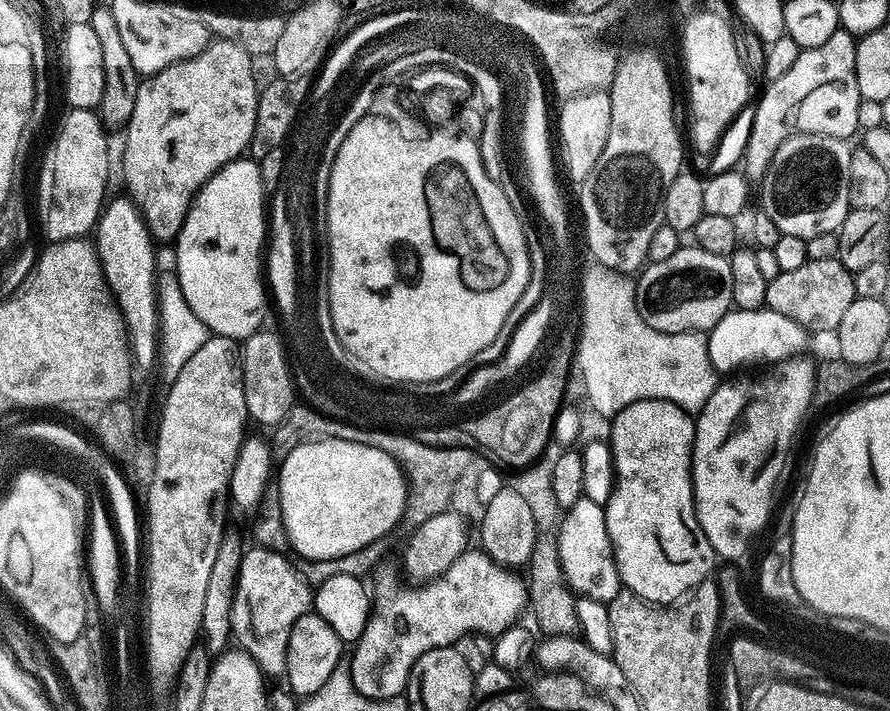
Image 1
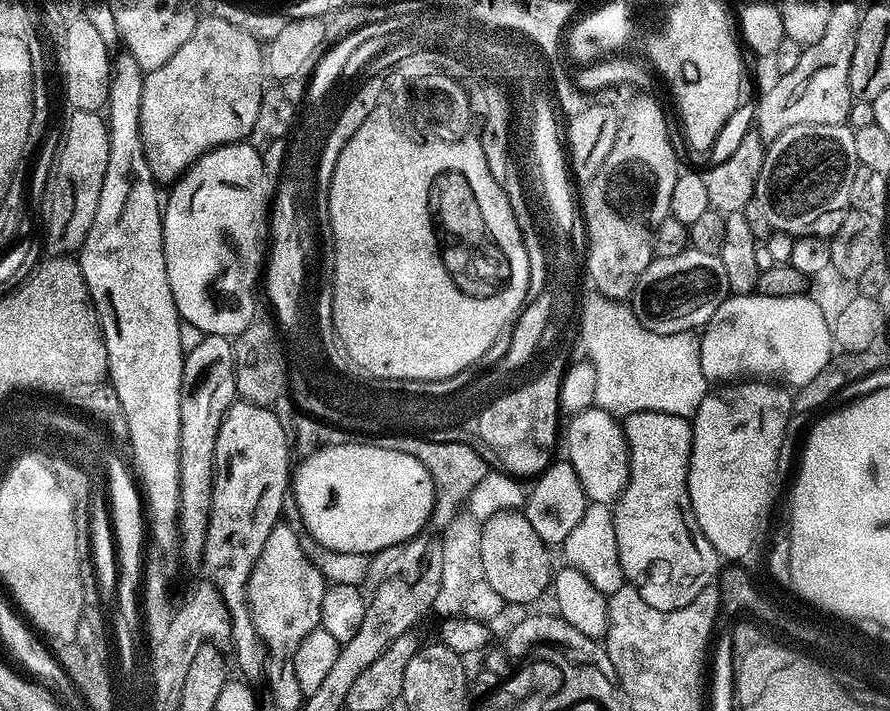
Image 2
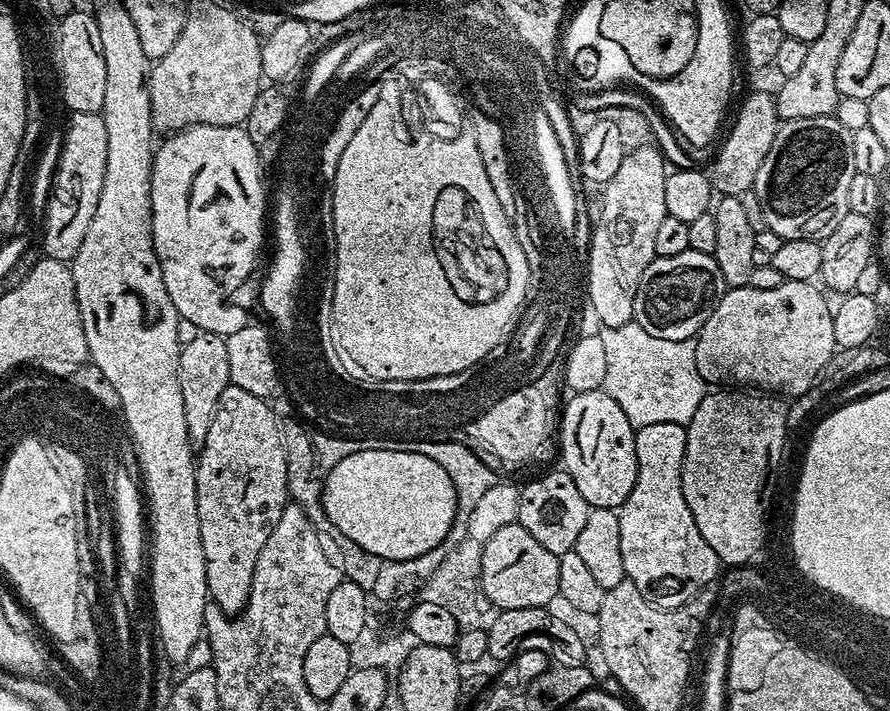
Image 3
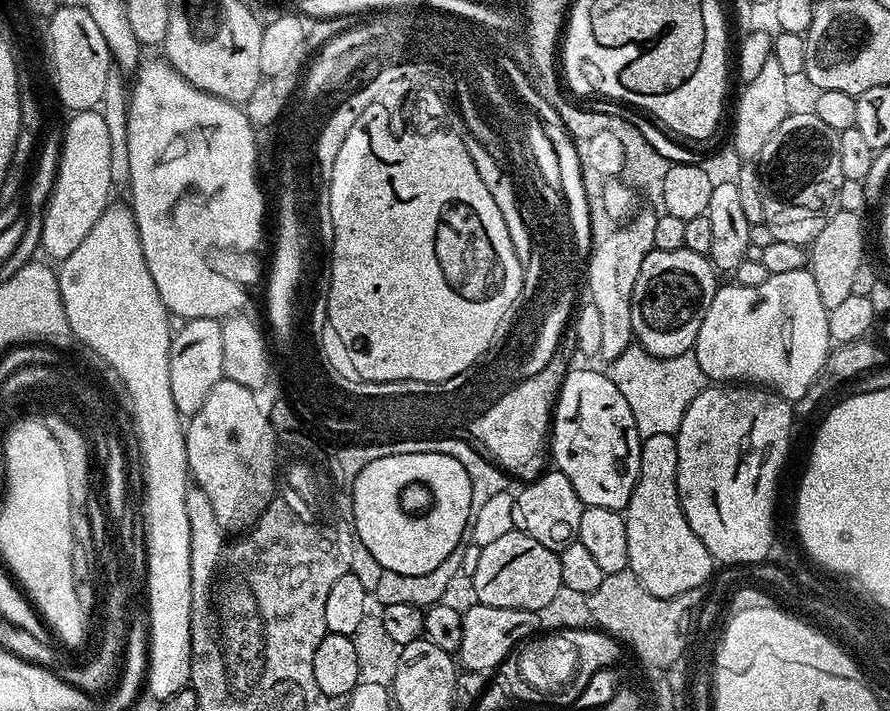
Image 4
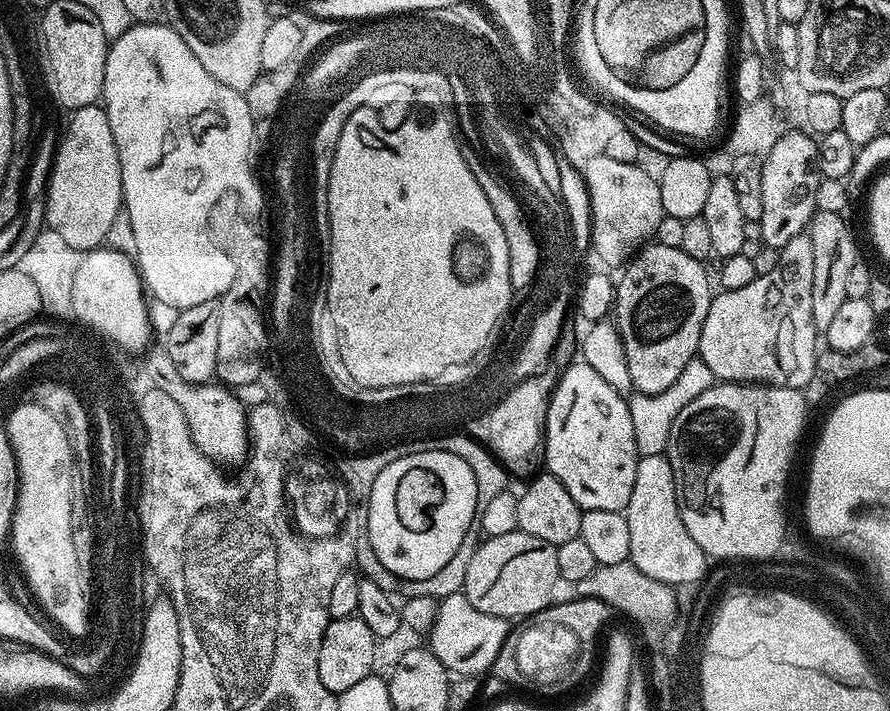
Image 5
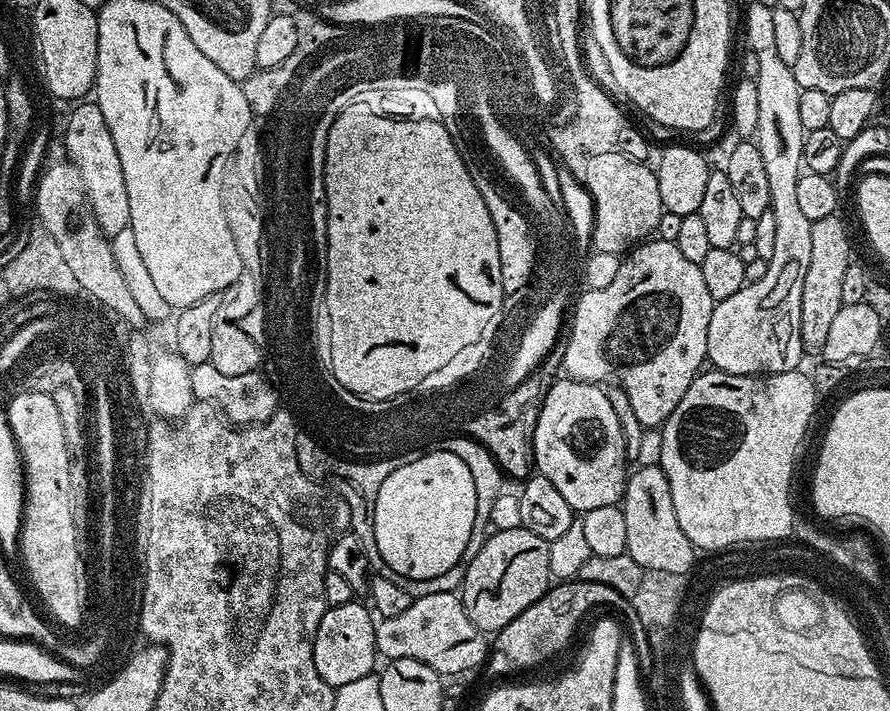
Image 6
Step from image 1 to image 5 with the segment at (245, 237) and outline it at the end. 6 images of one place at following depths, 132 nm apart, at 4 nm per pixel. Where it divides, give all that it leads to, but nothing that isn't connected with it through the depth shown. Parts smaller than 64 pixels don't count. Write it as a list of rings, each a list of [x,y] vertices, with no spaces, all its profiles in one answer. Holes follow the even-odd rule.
[[[133,23],[132,27],[127,28],[118,39],[111,41],[106,58],[102,107],[110,118],[110,134],[114,134],[114,146],[118,150],[124,191],[122,208],[130,214],[131,225],[134,228],[134,246],[137,247],[134,261],[151,299],[161,300],[169,306],[182,309],[198,306],[198,302],[223,297],[233,287],[234,276],[230,271],[227,255],[212,246],[209,240],[204,240],[204,216],[208,216],[208,204],[212,204],[212,200],[220,196],[220,188],[224,188],[224,184],[234,182],[236,172],[244,172],[244,157],[253,155],[254,152],[252,148],[254,117],[250,114],[250,106],[244,100],[244,93],[236,92],[230,86],[222,86],[222,82],[218,82],[218,78],[211,76],[206,66],[202,66],[202,62],[194,58],[190,46],[186,46],[186,42],[182,42],[182,38],[167,23]]]

